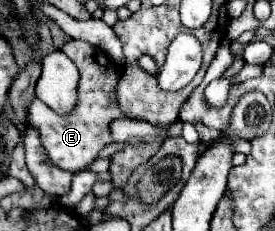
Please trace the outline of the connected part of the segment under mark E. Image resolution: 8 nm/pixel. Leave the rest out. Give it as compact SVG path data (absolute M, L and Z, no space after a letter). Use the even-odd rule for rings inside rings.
M69 40L63 46L63 52L77 64L81 80L77 88L77 108L69 112L69 116L61 116L53 112L49 106L45 106L41 100L33 98L27 104L27 126L35 128L39 132L39 140L49 156L49 160L63 170L77 172L91 164L99 150L111 142L109 136L109 122L113 118L123 118L123 112L119 106L115 106L109 100L109 90L117 86L119 70L115 64L109 64L109 58L103 54L93 54L93 46L83 40Z

